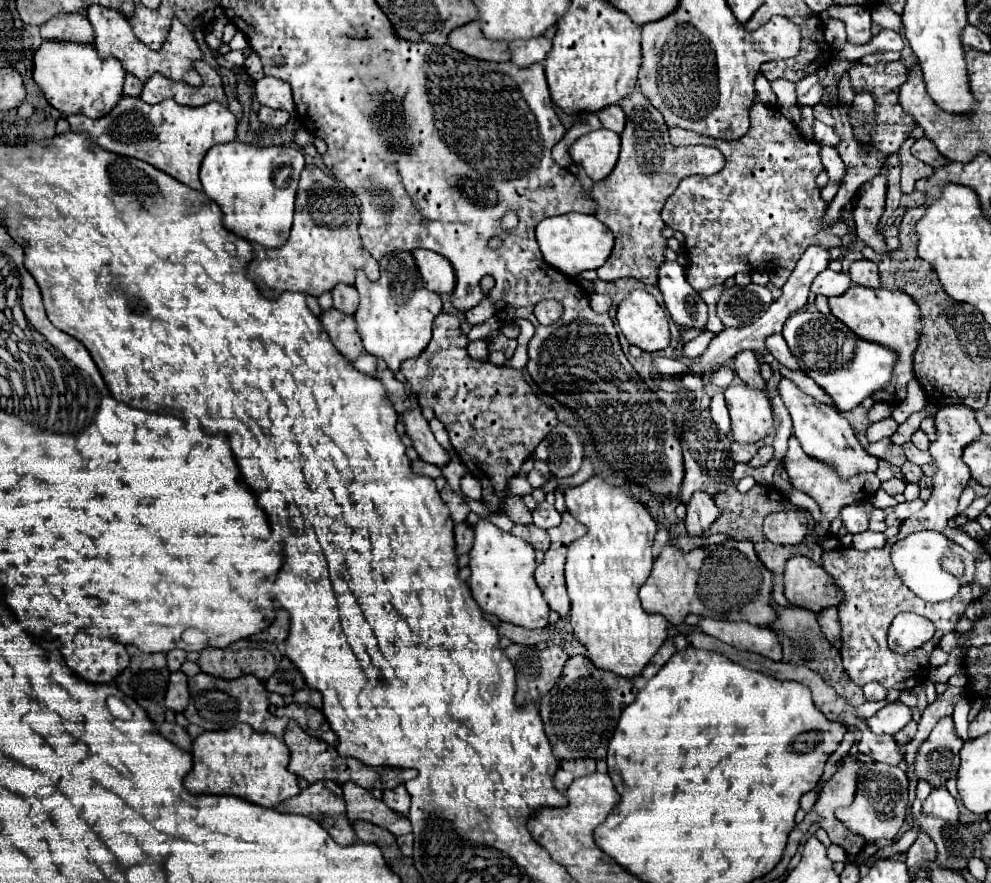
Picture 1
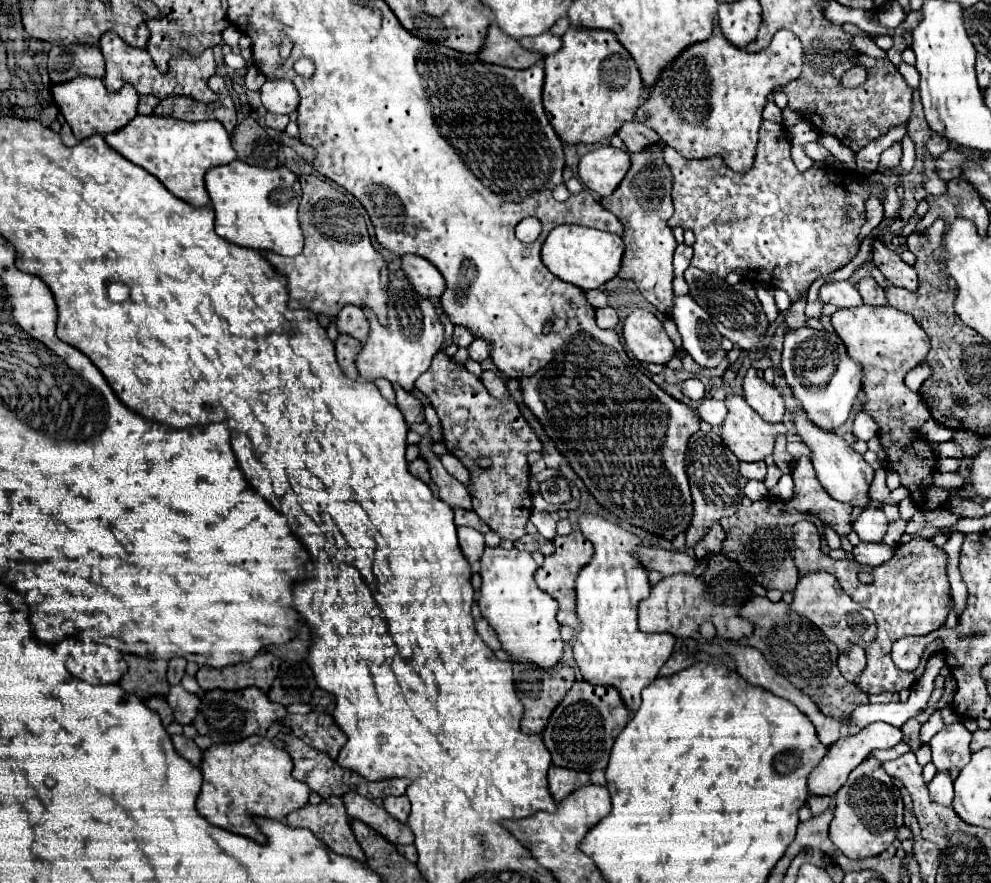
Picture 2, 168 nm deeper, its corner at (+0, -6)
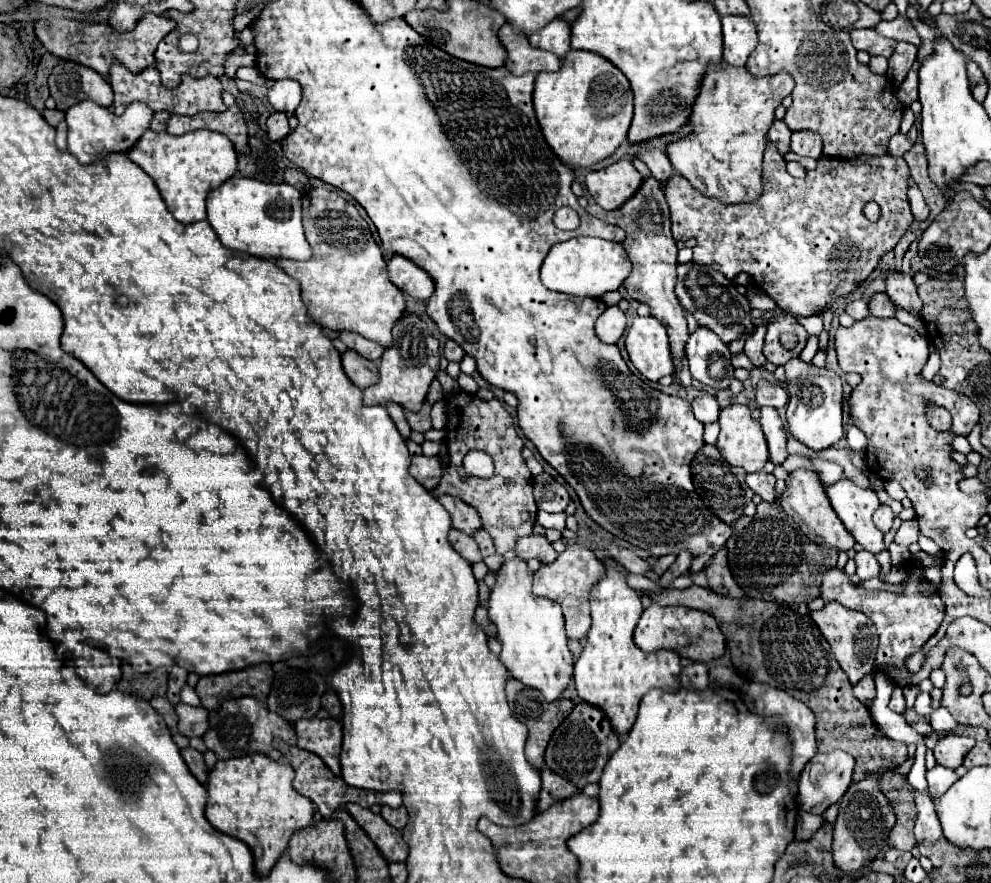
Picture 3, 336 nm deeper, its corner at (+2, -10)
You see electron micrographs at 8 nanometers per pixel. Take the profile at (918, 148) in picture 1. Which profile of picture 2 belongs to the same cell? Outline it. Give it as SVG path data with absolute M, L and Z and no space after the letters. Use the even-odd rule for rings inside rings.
M948 148L942 156L936 158L936 172L942 180L952 180L958 178L962 174L962 166L966 162L966 156L956 152L954 148Z

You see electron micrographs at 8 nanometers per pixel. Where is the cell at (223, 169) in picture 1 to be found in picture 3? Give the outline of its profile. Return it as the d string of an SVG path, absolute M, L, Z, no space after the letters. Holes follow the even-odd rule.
M236 174L208 194L208 222L230 250L266 260L308 260L312 256L302 230L302 194L290 184L266 184Z

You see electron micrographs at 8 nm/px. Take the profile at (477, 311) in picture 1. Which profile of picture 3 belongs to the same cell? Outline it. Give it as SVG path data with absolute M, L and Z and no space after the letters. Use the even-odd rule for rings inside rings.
M446 340L444 356L446 356L450 362L460 362L460 360L464 358L464 350L462 350L454 340Z

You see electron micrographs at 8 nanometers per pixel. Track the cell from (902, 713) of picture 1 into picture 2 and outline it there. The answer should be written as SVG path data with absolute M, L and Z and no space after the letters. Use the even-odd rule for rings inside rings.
M874 722L874 724L868 724L866 728L862 728L858 734L854 736L846 736L846 738L840 738L836 740L828 754L824 756L824 760L818 764L818 768L814 768L812 776L808 778L808 790L810 794L816 794L816 796L832 796L836 794L842 784L846 782L848 774L864 760L868 758L868 754L872 750L888 750L888 748L894 748L898 742L902 742L902 730L892 726L892 724L886 724L886 722Z

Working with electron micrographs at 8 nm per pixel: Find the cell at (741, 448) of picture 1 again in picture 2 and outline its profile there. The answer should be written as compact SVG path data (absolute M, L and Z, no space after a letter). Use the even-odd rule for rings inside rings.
M740 462L740 474L744 478L764 480L764 476L766 476L766 464L764 462Z

